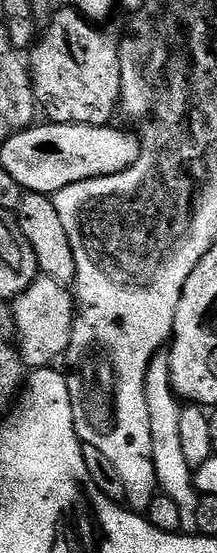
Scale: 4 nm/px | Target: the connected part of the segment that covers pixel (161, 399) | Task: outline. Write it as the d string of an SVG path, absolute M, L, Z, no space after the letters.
M161 352L150 360L150 368L144 381L146 388L146 412L150 412L150 448L154 452L154 472L158 476L158 490L178 504L181 517L180 530L195 535L198 531L198 504L201 495L196 493L193 467L186 464L186 455L180 442L180 417L182 402L172 386L172 373L168 354Z

